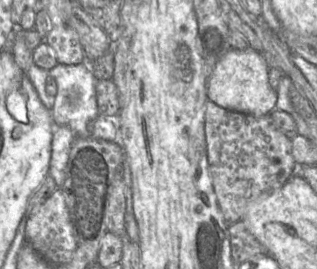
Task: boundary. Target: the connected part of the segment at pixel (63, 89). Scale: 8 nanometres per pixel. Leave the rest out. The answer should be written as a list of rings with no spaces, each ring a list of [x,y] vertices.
[[[85,60],[77,65],[58,64],[48,71],[57,83],[58,92],[52,107],[52,119],[55,125],[69,127],[76,137],[114,141],[121,145],[119,118],[101,113],[97,104],[97,80],[92,72],[92,62]]]

